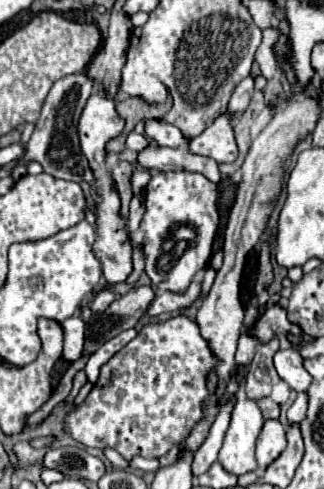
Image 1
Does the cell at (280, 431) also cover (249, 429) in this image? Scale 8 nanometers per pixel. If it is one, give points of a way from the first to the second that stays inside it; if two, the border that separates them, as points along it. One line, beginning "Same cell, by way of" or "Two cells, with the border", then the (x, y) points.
Two cells, with the border (258, 471), (259, 466), (258, 461), (255, 457), (255, 445), (265, 420)

